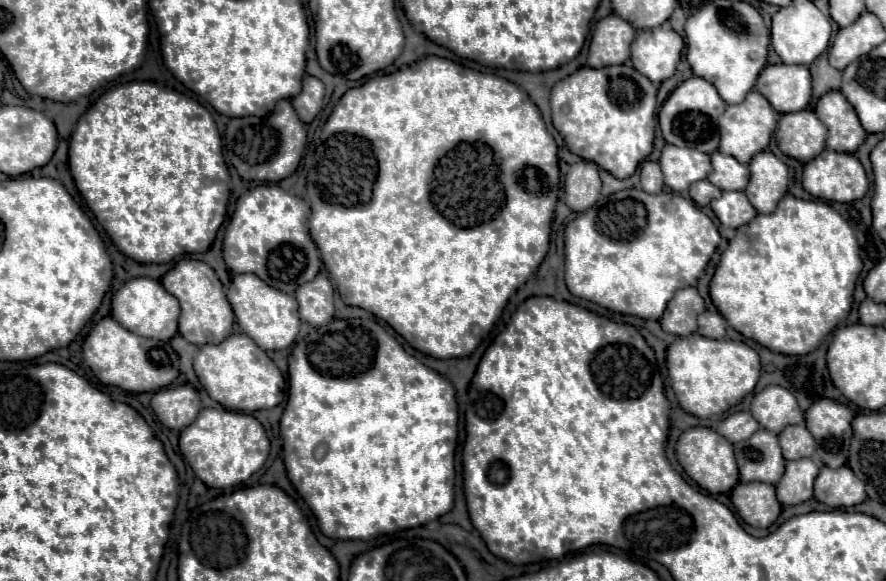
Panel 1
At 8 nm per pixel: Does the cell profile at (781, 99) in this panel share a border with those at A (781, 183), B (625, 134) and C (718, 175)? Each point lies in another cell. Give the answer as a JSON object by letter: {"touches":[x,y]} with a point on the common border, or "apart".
{"A":"apart","B":"apart","C":"apart"}

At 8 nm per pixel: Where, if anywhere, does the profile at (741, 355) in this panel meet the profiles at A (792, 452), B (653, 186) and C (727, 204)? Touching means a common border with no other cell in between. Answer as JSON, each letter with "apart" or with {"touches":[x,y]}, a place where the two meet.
{"A":"apart","B":"apart","C":"apart"}

